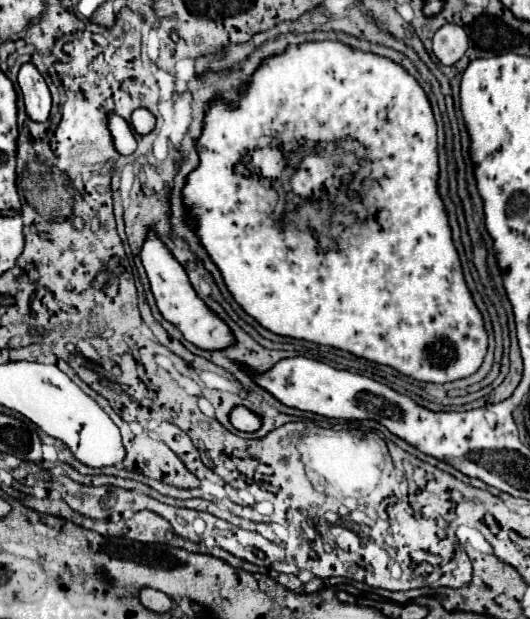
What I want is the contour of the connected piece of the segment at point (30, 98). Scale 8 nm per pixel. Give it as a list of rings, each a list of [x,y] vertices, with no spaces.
[[[24,64],[20,68],[18,84],[24,94],[24,104],[26,104],[28,116],[36,122],[46,122],[50,116],[52,96],[50,96],[46,80],[42,78],[42,74],[36,70],[34,64]]]

